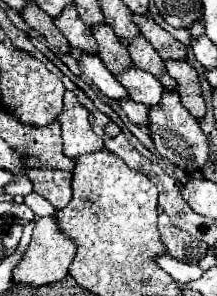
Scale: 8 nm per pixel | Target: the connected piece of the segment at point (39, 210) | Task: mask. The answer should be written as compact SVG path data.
M28 194L26 198L24 198L24 204L28 204L34 212L36 212L36 216L40 218L40 216L56 216L56 210L54 210L54 206L48 202L48 200L44 200L42 196L38 196L38 194Z

